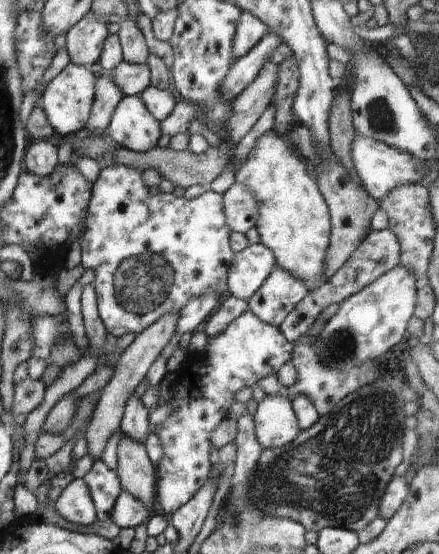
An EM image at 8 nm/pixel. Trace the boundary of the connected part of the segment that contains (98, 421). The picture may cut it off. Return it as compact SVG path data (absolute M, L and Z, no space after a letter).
M176 310L166 313L164 317L160 317L146 331L140 332L117 359L113 375L103 389L104 392L100 400L97 401L95 409L93 409L92 420L89 422L85 434L87 454L94 457L95 461L101 459L108 440L121 431L125 401L134 392L134 388L147 376L149 365L160 355L162 349L170 343L170 339L177 330L178 320L179 313Z

